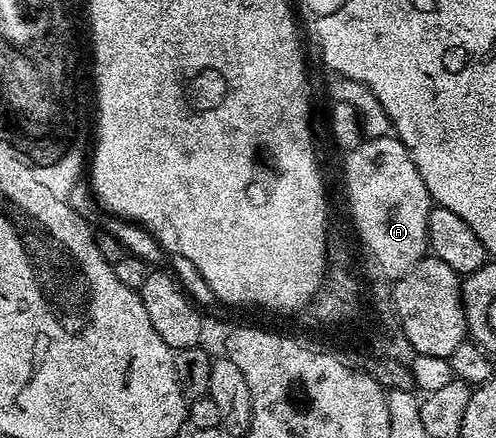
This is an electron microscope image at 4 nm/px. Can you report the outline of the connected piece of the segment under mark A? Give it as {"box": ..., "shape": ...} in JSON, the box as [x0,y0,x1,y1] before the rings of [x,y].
{"box":[344,135,434,279],"shape":[[[395,135],[370,137],[361,140],[357,149],[347,150],[344,161],[344,189],[348,192],[348,209],[355,236],[372,252],[374,260],[380,264],[379,272],[385,278],[395,279],[406,275],[414,263],[418,263],[428,252],[428,213],[434,208],[434,202],[428,196],[426,183],[414,167],[414,159],[408,149]]]}

